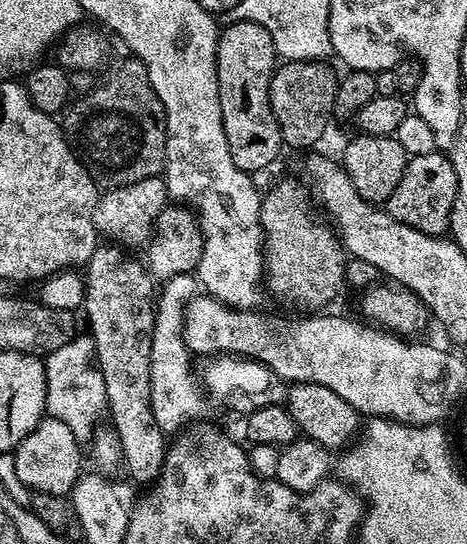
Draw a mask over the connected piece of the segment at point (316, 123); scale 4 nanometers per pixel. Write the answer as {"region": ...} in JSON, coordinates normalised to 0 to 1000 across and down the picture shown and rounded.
{"region":[[[608,110],[593,119],[589,132],[582,136],[582,153],[578,154],[578,199],[587,206],[587,213],[591,215],[591,226],[595,228],[595,235],[600,237],[600,259],[606,263],[610,270],[617,268],[625,276],[660,276],[666,278],[670,272],[666,268],[677,268],[685,261],[685,252],[692,250],[694,244],[702,239],[702,222],[713,222],[715,211],[711,200],[715,199],[715,176],[719,175],[719,154],[724,149],[724,136],[717,136],[715,131],[702,123],[704,116],[694,110],[679,110],[675,114],[657,114],[655,110],[638,110],[636,114],[627,114],[623,110]]]}

